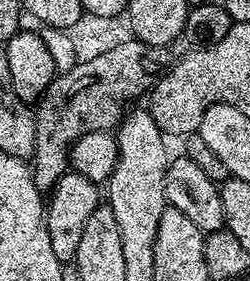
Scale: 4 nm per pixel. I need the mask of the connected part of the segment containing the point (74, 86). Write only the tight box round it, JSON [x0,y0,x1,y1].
[31,39,169,190]

